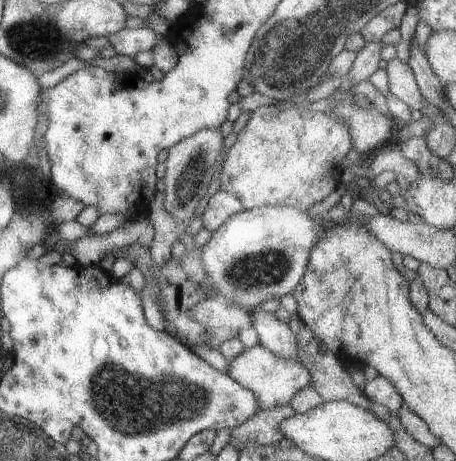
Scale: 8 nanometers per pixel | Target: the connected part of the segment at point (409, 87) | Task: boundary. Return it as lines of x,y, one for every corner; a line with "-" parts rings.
396,57
388,62
386,69
390,92
411,109
421,110
424,107
425,98
420,93
411,67

